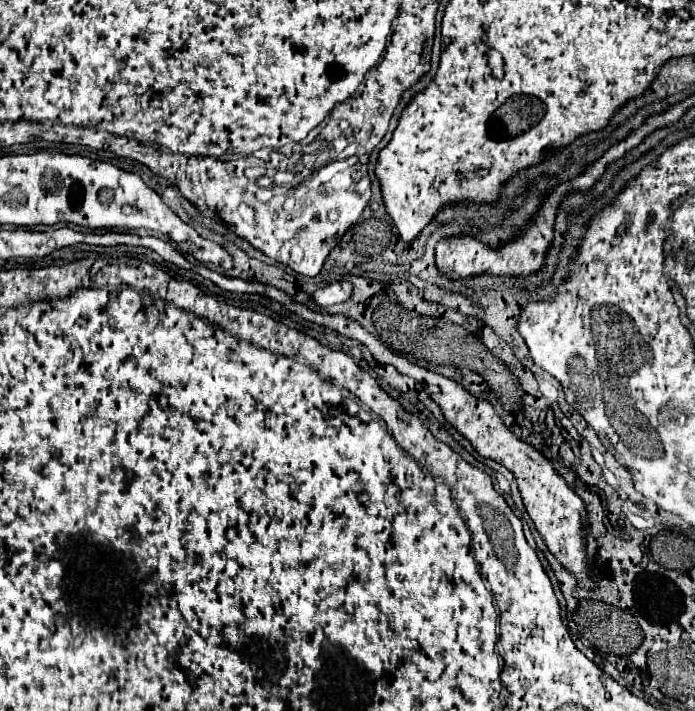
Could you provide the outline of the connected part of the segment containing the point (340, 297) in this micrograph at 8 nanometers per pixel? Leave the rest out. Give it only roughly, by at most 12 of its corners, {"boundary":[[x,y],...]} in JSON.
{"boundary":[[334,282],[312,292],[318,306],[332,306],[350,298],[348,282]]}

